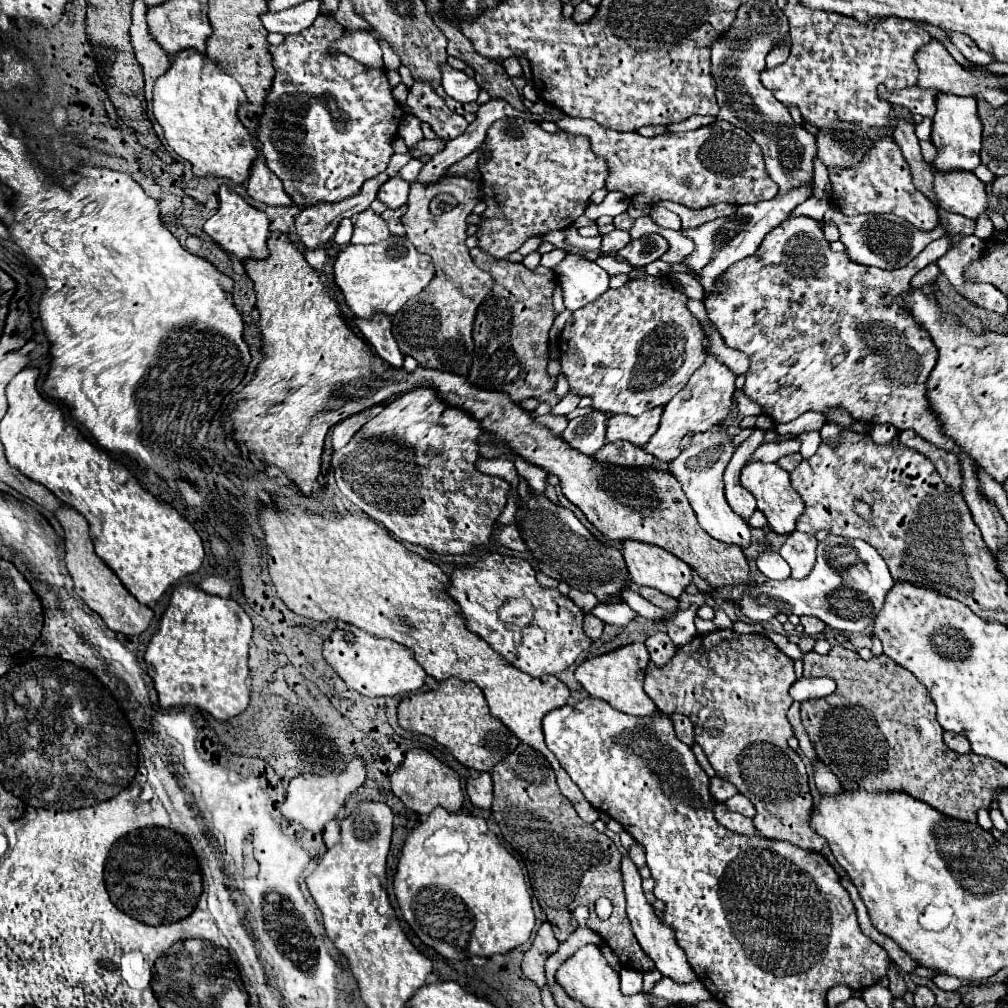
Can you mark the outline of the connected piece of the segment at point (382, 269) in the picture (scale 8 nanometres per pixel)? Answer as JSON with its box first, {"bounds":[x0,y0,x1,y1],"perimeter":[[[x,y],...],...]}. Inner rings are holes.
{"bounds":[333,235,435,319],"perimeter":[[[393,235],[387,241],[381,241],[375,245],[347,245],[345,249],[339,251],[333,273],[335,273],[335,283],[341,287],[349,309],[361,319],[373,319],[375,315],[381,315],[381,313],[389,315],[389,317],[395,315],[411,297],[419,295],[433,279],[435,267],[433,267],[433,261],[429,259],[429,255],[419,253],[413,247],[413,243],[409,243],[407,237]]]}

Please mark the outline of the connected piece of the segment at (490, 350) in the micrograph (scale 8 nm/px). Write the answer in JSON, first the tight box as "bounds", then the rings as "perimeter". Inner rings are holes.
{"bounds":[467,247,557,403],"perimeter":[[[473,247],[471,257],[481,269],[493,275],[495,285],[475,317],[475,359],[467,375],[469,381],[481,389],[503,391],[515,403],[553,391],[557,381],[547,373],[547,347],[549,329],[555,321],[551,305],[551,293],[557,285],[555,271],[543,265],[537,269],[527,269],[523,263],[493,259],[493,255],[485,255],[481,247]]]}

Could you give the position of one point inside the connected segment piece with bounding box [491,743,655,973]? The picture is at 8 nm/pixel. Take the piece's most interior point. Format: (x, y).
(570, 863)

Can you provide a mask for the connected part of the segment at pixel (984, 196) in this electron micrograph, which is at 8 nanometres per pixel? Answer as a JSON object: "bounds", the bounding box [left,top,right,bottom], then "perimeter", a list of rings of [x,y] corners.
{"bounds":[935,171,991,219],"perimeter":[[[935,171],[935,193],[945,211],[977,219],[983,211],[991,211],[987,185],[969,171]]]}

